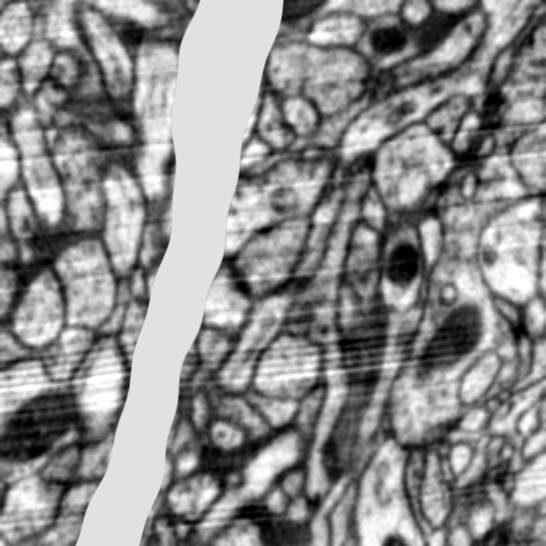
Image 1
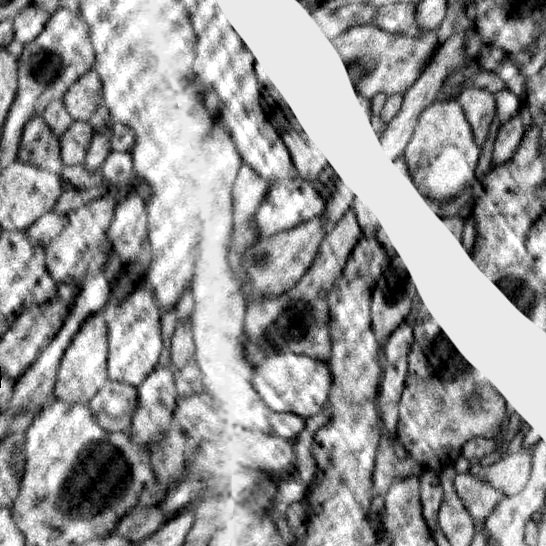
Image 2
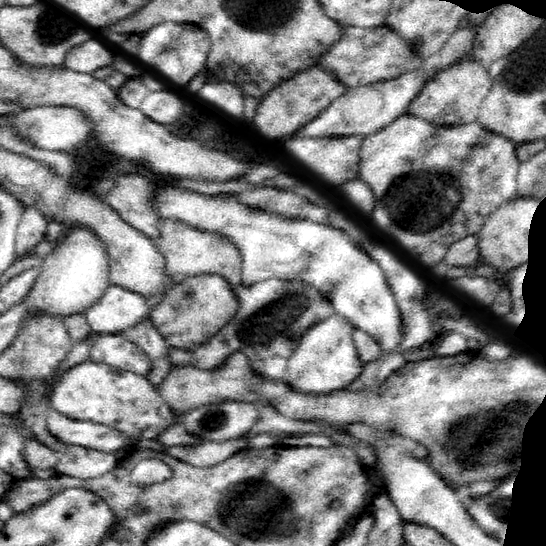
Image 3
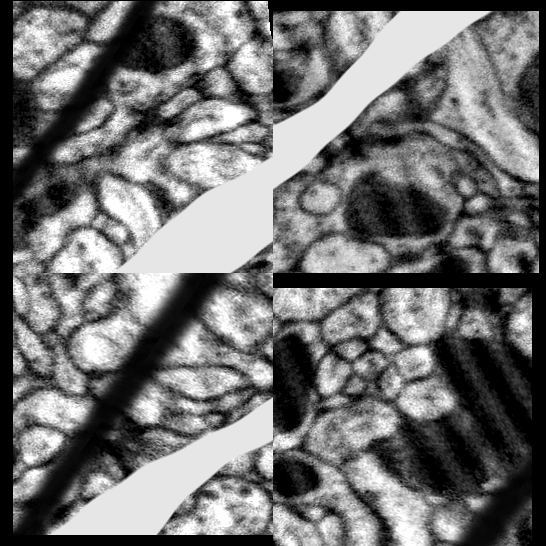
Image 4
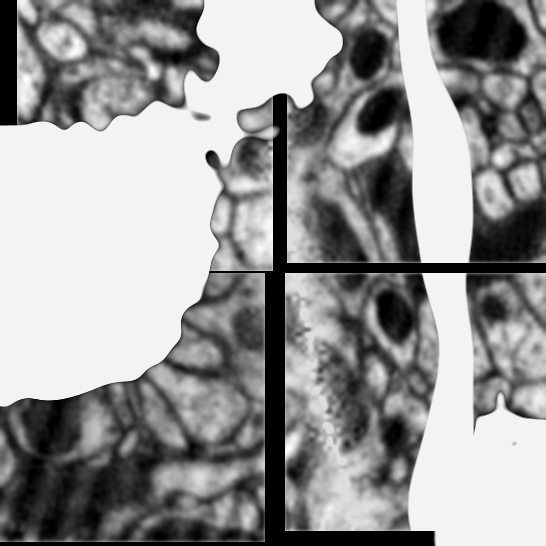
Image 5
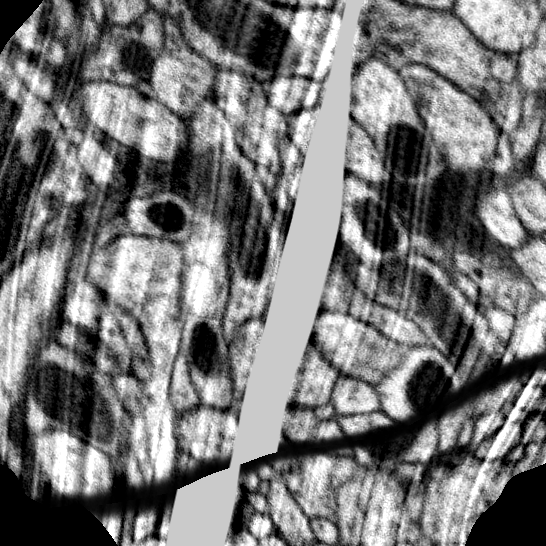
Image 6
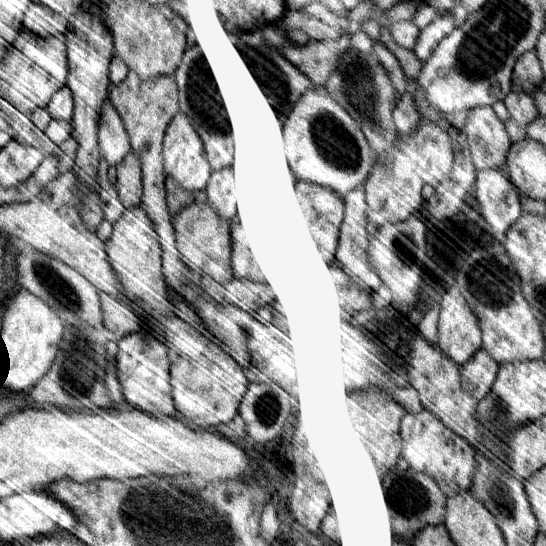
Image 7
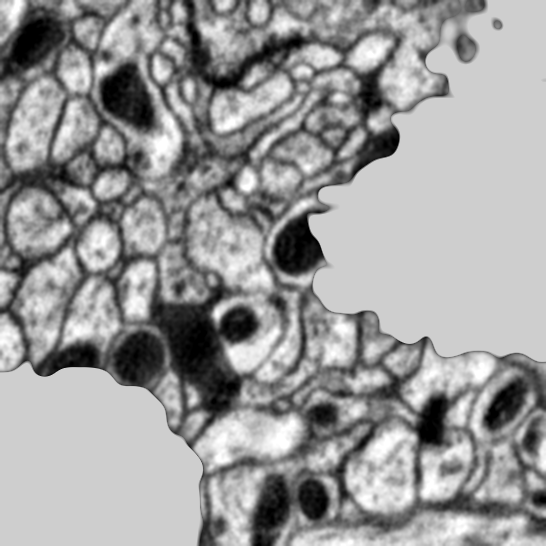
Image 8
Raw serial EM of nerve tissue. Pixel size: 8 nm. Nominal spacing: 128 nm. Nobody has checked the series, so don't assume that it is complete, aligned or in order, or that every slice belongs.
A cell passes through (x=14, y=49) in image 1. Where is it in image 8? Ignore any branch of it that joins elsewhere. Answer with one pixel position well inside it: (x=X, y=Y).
(x=110, y=150)

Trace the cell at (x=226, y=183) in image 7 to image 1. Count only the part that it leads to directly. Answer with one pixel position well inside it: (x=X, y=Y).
(x=300, y=113)

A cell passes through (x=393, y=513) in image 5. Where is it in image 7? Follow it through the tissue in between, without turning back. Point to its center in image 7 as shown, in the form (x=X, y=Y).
(x=427, y=448)

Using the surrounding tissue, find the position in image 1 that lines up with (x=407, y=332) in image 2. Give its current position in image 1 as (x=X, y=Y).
(x=420, y=314)

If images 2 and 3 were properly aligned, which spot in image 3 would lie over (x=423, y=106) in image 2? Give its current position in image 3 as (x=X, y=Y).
(x=71, y=371)

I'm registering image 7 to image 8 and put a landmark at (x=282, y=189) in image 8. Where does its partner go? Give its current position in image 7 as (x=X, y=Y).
(x=349, y=101)

